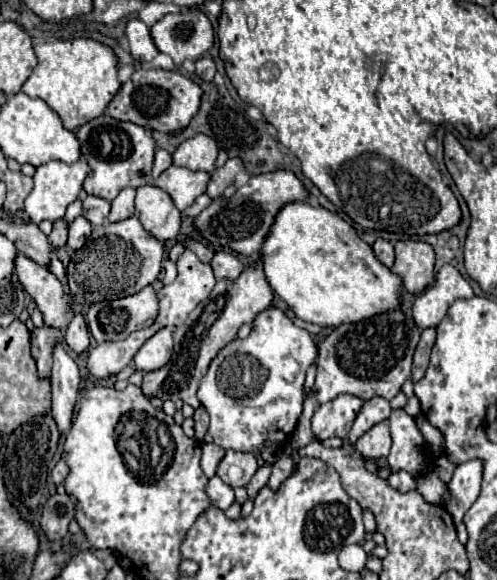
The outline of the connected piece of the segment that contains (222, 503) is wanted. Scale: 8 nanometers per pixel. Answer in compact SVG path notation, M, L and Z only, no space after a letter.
M214 477L208 481L206 493L208 493L212 505L222 511L226 511L234 503L234 489L230 485L226 485L220 477Z

